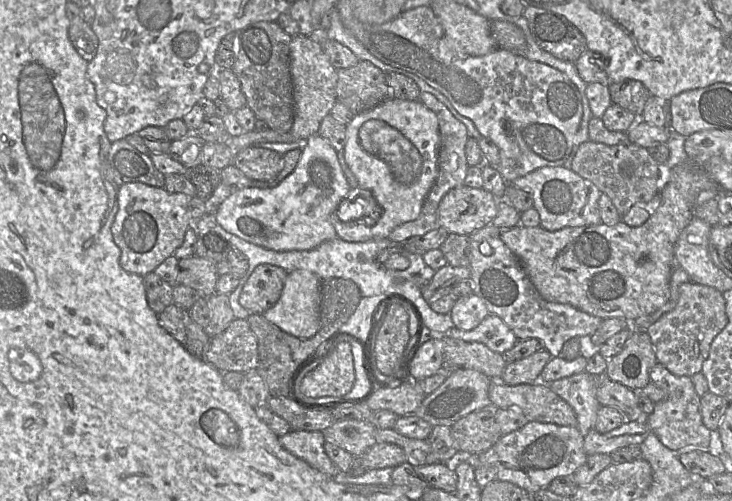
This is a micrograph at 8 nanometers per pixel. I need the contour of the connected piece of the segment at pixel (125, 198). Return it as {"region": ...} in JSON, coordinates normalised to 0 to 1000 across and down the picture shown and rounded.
{"region":[[[189,363],[172,365],[161,375],[161,421],[152,459],[156,485],[165,501],[163,525],[168,539],[197,553],[238,507],[261,453],[258,399],[250,385],[231,385],[225,375]]]}

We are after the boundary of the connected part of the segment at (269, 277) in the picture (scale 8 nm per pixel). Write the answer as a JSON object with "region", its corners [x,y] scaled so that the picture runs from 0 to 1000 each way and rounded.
{"region":[[[352,529],[331,575],[328,609],[342,627],[359,627],[381,599],[392,547],[380,531]]]}

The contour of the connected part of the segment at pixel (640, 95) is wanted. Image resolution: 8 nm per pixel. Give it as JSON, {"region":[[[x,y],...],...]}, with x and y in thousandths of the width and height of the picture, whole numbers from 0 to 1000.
{"region":[[[854,160],[831,170],[833,196],[855,222],[861,222],[872,236],[878,226],[889,188],[880,168],[872,160]]]}

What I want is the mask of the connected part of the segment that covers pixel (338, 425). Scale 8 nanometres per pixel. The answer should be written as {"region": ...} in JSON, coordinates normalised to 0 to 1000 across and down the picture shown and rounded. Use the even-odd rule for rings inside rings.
{"region":[[[504,838],[456,840],[440,864],[444,880],[460,888],[482,910],[493,910],[514,884],[512,850]]]}

